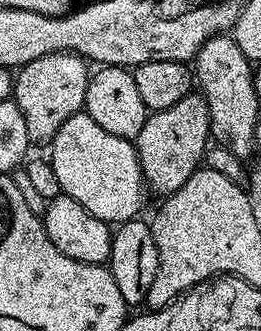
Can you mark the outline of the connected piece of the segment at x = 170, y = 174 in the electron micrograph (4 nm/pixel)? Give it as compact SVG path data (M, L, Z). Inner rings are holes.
M190 94L179 98L175 106L167 106L167 110L149 112L135 141L142 178L148 191L158 192L158 197L164 198L179 190L179 186L183 186L183 182L202 167L210 144L209 107L204 96Z

